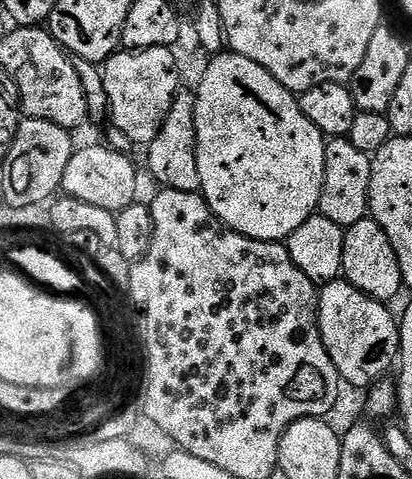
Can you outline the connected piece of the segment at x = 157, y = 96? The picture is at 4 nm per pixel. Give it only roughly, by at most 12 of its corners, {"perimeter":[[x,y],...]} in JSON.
{"perimeter":[[168,47],[101,64],[109,122],[148,145],[178,96]]}

